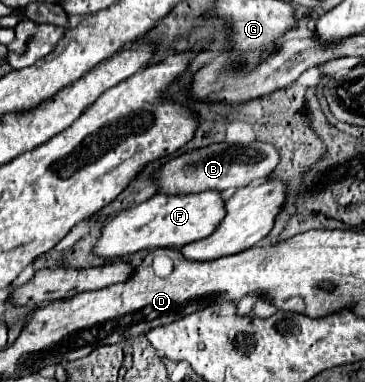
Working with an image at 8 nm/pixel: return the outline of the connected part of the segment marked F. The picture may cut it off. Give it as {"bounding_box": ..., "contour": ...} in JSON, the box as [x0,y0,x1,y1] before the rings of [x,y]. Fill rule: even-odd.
{"bounding_box":[93,190,225,258],"contour":[[[205,190],[187,196],[169,196],[159,192],[145,202],[119,212],[111,222],[107,222],[93,252],[103,258],[117,258],[145,248],[183,248],[189,242],[213,234],[215,226],[219,226],[219,222],[223,220],[223,214],[225,202],[217,190]]]}

